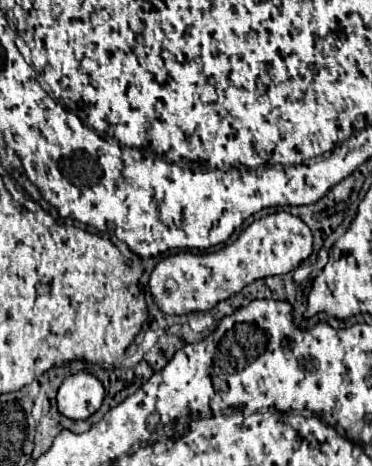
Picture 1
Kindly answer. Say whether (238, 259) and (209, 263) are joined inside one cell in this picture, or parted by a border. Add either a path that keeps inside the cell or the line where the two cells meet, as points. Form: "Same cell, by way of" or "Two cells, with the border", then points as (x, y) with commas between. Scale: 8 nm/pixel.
Same cell, by way of (223, 262)

